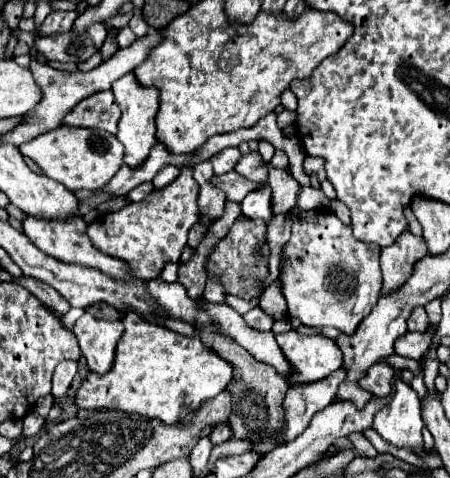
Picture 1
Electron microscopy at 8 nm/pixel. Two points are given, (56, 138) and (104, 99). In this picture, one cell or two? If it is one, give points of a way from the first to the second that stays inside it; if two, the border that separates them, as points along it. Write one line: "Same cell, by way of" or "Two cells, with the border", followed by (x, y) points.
Two cells, with the border (62, 124), (71, 127), (99, 128), (103, 131), (116, 134)

